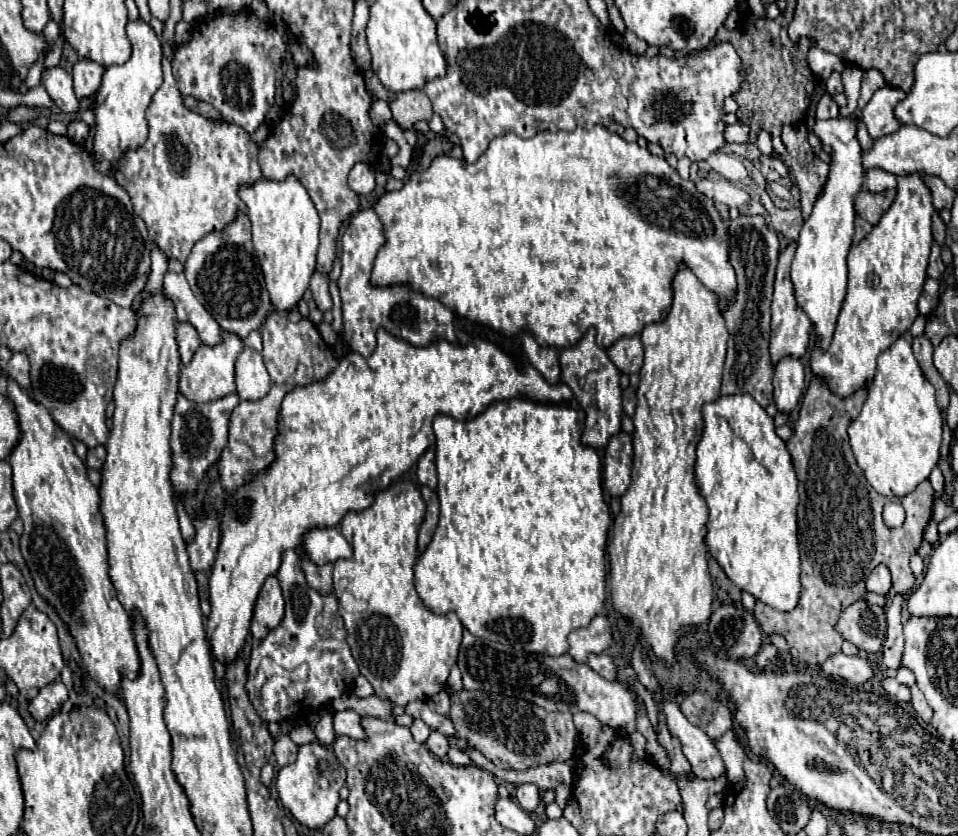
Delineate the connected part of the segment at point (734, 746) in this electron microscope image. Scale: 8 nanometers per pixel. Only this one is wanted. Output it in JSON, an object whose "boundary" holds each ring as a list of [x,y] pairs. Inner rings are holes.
{"boundary":[[[728,729],[728,733],[724,733],[724,737],[720,737],[720,741],[712,741],[718,749],[718,753],[722,755],[722,761],[726,768],[726,776],[730,783],[736,783],[740,779],[744,779],[744,769],[742,769],[742,761],[746,757],[746,751],[742,747],[742,743],[736,737],[734,729]]]}

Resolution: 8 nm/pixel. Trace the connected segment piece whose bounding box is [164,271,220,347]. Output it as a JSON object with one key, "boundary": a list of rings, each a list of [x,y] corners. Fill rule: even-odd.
{"boundary":[[[166,271],[164,275],[164,297],[174,303],[176,323],[190,323],[196,327],[200,341],[204,345],[220,343],[220,325],[214,317],[202,307],[202,303],[194,297],[184,273]]]}

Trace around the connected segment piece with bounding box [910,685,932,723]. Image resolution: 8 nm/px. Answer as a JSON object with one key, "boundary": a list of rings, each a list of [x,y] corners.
{"boundary":[[[914,685],[912,687],[912,707],[914,707],[914,711],[916,711],[916,715],[924,721],[924,723],[928,723],[930,721],[930,717],[932,717],[932,709],[928,707],[928,703],[926,703],[926,699],[924,699],[924,695],[922,695],[922,691]]]}

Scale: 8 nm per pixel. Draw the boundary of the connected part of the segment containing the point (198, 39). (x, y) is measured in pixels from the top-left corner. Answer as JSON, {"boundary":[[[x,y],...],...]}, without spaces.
{"boundary":[[[242,11],[236,15],[220,15],[214,19],[206,19],[204,23],[194,27],[192,39],[176,49],[172,69],[176,73],[176,81],[184,97],[192,95],[198,101],[210,103],[222,115],[224,121],[234,123],[248,133],[254,133],[264,123],[264,117],[274,103],[276,61],[285,57],[285,54],[284,39],[274,31],[270,23],[260,21],[250,11]]]}

